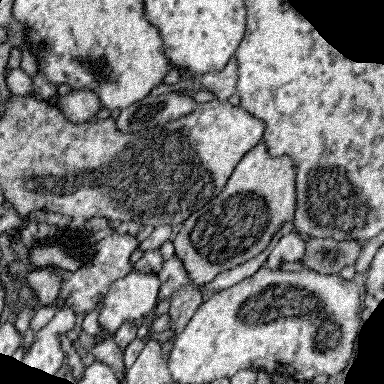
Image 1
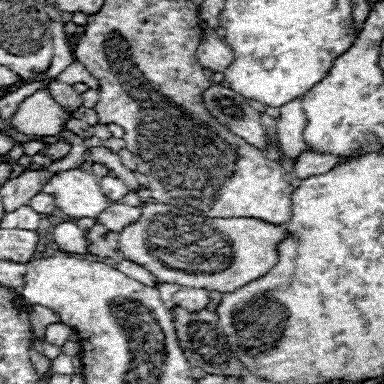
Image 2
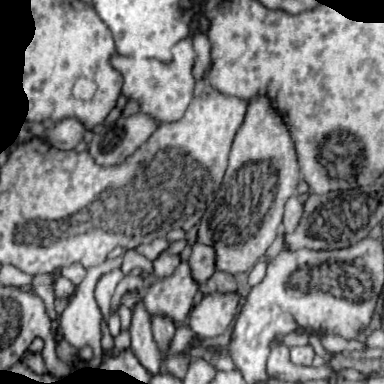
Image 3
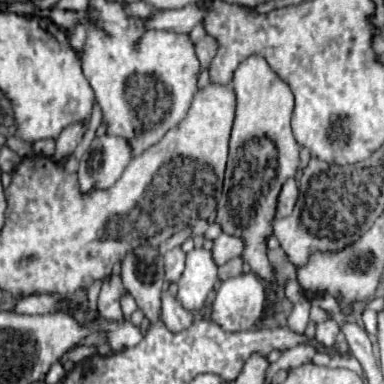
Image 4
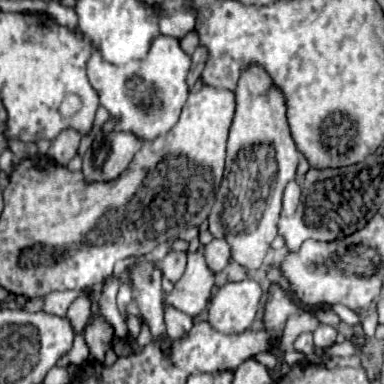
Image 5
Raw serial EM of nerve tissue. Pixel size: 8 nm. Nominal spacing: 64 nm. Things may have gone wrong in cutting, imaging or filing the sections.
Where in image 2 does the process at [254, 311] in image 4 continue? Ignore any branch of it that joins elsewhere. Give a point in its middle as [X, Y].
[72, 240]

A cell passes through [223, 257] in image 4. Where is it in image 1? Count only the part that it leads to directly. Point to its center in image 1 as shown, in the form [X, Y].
[174, 276]

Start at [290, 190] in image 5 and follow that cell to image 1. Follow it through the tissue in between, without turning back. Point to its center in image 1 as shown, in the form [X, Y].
[292, 249]

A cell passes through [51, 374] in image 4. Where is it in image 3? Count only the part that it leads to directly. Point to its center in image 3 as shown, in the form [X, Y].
[34, 361]

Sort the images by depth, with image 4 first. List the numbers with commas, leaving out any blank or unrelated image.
4, 5, 3, 2, 1

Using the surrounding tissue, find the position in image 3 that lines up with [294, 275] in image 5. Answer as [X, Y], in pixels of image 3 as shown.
[282, 288]

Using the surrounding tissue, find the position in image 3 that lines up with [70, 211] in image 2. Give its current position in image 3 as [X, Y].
[182, 315]

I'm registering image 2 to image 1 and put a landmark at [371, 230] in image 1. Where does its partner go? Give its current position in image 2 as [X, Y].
[248, 366]

